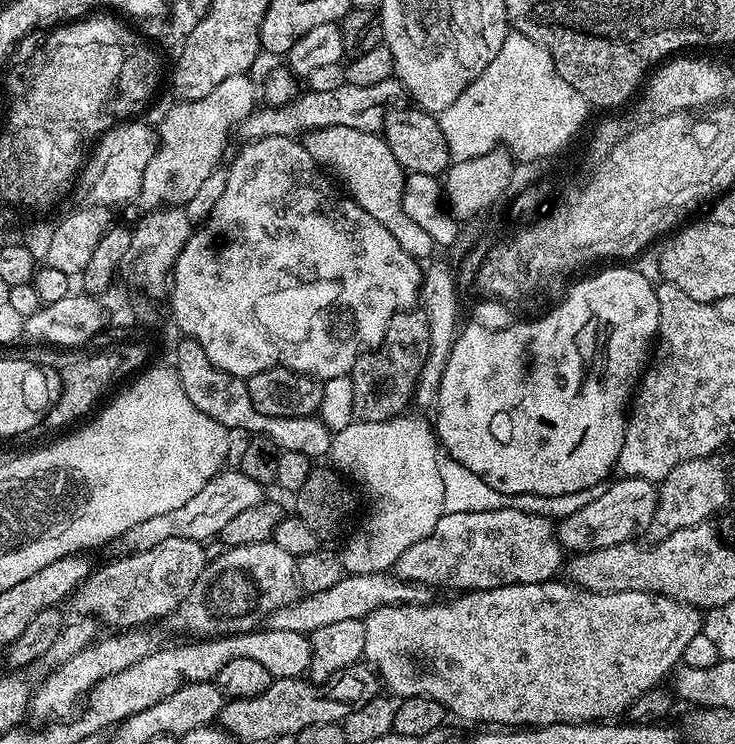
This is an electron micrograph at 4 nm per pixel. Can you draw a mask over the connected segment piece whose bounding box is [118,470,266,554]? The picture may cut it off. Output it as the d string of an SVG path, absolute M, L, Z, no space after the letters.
M221 470L190 502L169 510L166 514L157 514L154 518L146 518L146 522L138 522L130 526L118 538L120 552L131 554L142 550L151 550L158 542L167 542L170 538L190 538L201 542L215 541L219 537L222 526L227 526L242 510L250 510L250 506L265 503L265 485L254 482L254 478L246 478L238 470Z

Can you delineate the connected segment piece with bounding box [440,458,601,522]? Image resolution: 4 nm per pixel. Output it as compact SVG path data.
M451 458L440 460L440 473L442 474L442 498L444 499L444 510L447 514L470 514L482 510L522 510L522 514L538 514L546 516L553 522L564 520L577 510L582 510L586 502L594 502L598 498L601 489L599 487L578 490L574 494L501 494L494 490L474 470L466 470L458 461Z

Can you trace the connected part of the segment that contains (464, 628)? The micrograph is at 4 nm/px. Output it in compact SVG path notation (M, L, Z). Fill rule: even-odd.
M553 578L541 584L515 584L491 588L481 592L465 591L456 594L453 600L445 604L429 602L426 604L395 604L382 606L364 617L366 626L366 646L363 659L367 661L373 672L380 677L381 685L393 697L425 696L434 698L449 713L461 716L464 720L477 720L480 726L547 726L550 724L591 724L593 722L612 722L623 717L628 707L644 692L657 687L660 680L669 675L683 661L686 645L690 638L705 627L701 609L693 604L684 604L680 600L672 600L668 596L659 596L649 592L591 592L585 588L577 588L571 582Z

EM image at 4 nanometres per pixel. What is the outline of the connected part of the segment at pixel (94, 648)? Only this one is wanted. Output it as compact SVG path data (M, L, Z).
M120 630L115 634L108 634L105 638L97 639L95 644L86 646L78 654L74 654L64 664L57 664L51 669L52 672L33 691L30 701L31 715L36 715L43 722L60 722L71 717L76 703L83 701L102 678L110 674L118 674L136 662L157 651L158 644L148 630Z

